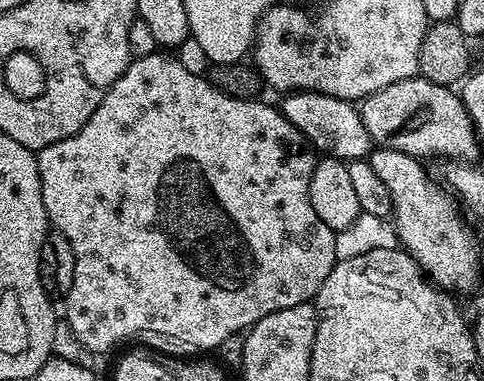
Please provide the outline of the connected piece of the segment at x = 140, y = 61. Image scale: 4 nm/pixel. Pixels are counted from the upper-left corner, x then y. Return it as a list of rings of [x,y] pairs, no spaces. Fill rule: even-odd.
[[[158,51],[146,57],[130,60],[128,67],[123,71],[123,75],[119,75],[119,79],[115,79],[115,83],[107,91],[107,95],[103,95],[103,103],[99,103],[99,107],[95,107],[95,115],[91,115],[91,119],[87,119],[87,123],[83,123],[83,127],[78,133],[67,139],[59,139],[59,143],[51,143],[47,147],[36,150],[35,153],[39,167],[39,183],[43,191],[43,207],[49,216],[49,224],[56,232],[65,236],[67,243],[71,243],[71,251],[75,255],[75,279],[71,279],[71,291],[67,291],[67,295],[63,298],[63,305],[65,305],[63,321],[64,324],[65,321],[69,324],[74,339],[83,348],[90,349],[93,353],[101,353],[104,349],[119,344],[124,337],[133,337],[136,333],[158,333],[161,337],[174,337],[175,340],[182,341],[185,345],[194,345],[197,349],[216,350],[223,339],[227,339],[228,336],[244,334],[255,323],[259,323],[259,319],[271,315],[271,311],[279,311],[283,307],[295,307],[304,301],[312,302],[323,287],[327,275],[331,275],[331,271],[338,262],[335,255],[335,230],[327,227],[327,223],[323,223],[323,219],[319,219],[319,215],[315,215],[315,207],[311,207],[309,184],[315,164],[315,153],[309,142],[305,140],[304,135],[282,115],[280,108],[273,106],[272,109],[271,106],[264,105],[264,100],[261,99],[244,101],[243,99],[235,99],[231,95],[223,95],[204,76],[191,75],[191,71],[186,71],[178,63],[176,56],[164,57],[163,53]]]

